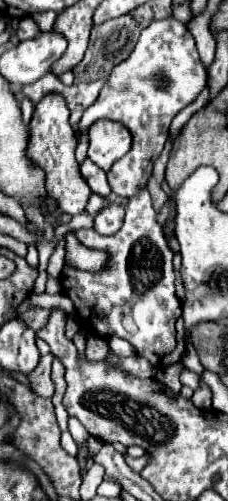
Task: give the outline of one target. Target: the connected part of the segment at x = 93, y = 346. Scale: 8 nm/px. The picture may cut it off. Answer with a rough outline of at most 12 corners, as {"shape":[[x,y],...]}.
{"shape":[[96,335],[86,341],[89,361],[101,361],[109,351],[108,343]]}

